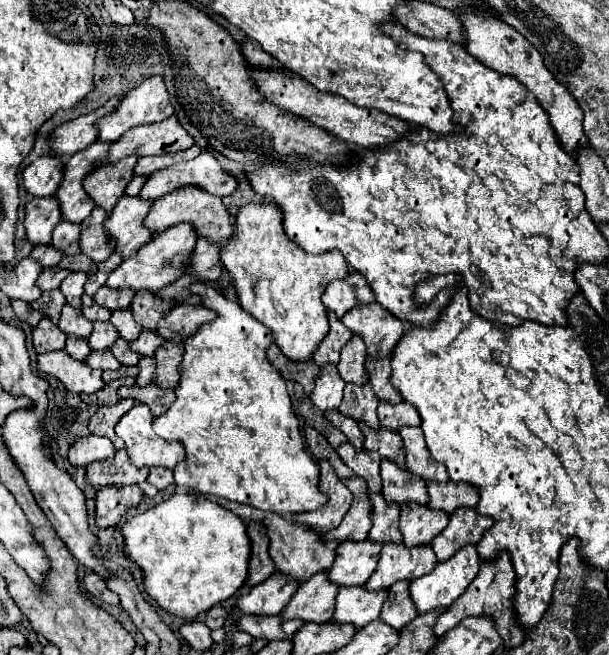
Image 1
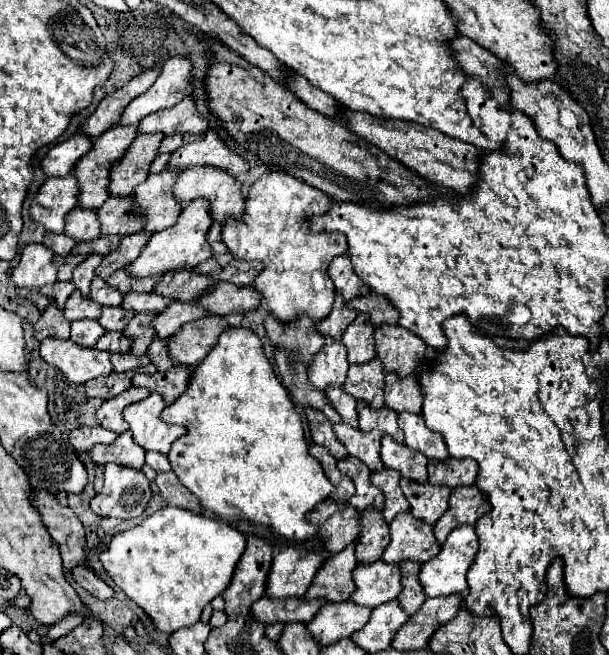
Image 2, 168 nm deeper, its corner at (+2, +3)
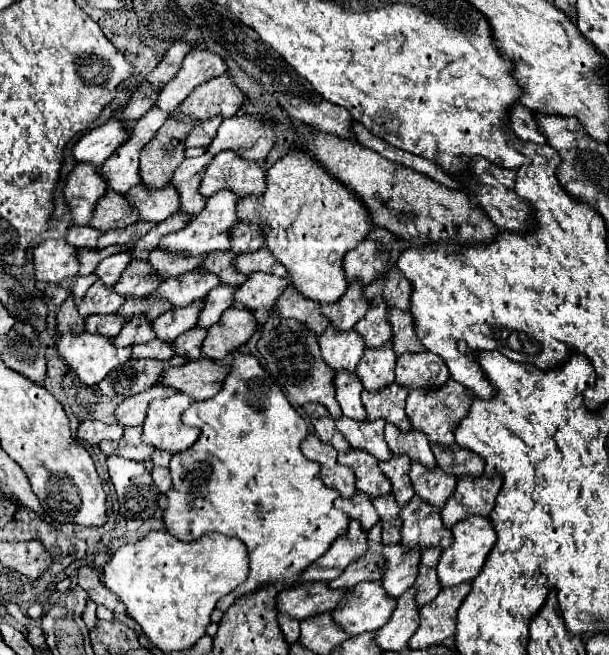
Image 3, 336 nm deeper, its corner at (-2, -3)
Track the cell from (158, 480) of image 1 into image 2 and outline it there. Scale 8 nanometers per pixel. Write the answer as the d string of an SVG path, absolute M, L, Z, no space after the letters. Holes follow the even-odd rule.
M147 451L147 463L157 471L157 473L163 473L163 471L169 471L169 461L167 461L167 455L163 453L157 453L157 451Z

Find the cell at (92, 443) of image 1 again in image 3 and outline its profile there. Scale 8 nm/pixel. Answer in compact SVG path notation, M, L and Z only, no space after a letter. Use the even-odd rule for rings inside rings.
M83 421L77 429L77 439L85 441L89 445L97 445L103 439L109 441L119 441L123 437L123 427L121 425L105 425L101 421Z

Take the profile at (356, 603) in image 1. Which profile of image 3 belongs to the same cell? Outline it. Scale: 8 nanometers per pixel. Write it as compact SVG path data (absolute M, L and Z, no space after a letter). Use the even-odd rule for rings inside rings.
M387 545L381 557L383 561L377 565L383 573L381 585L389 597L397 599L415 583L421 553L417 549L405 551L401 545Z

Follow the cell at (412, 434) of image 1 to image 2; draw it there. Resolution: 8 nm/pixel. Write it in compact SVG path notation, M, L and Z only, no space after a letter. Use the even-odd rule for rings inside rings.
M407 411L399 413L399 427L405 431L405 443L411 449L421 451L429 459L449 459L443 437L435 431L429 431L421 415L413 415Z

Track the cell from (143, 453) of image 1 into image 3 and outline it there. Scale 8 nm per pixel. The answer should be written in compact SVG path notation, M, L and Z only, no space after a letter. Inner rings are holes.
M183 393L151 401L143 423L143 441L167 453L189 449L201 433L197 427L187 427L181 423L181 413L189 405L191 401Z

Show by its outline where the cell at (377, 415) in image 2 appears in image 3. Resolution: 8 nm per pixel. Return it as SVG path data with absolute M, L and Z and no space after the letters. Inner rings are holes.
M389 385L377 393L363 391L361 401L367 411L367 421L377 421L383 419L385 423L391 423L403 431L407 431L407 415L405 415L405 399L407 399L407 389L399 385Z

